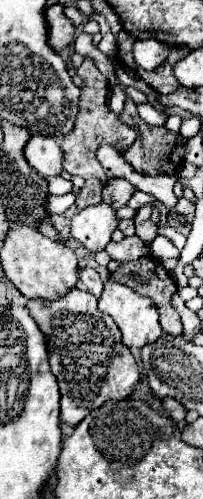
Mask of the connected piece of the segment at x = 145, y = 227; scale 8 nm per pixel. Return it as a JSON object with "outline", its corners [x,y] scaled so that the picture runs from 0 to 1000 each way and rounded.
{"outline":[[[709,411],[680,419],[660,447],[670,447],[670,471],[709,487],[749,487],[749,479],[778,471],[778,447],[749,443],[749,415],[739,411]]]}

